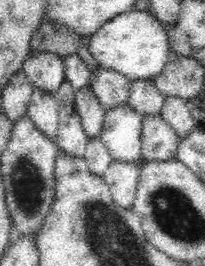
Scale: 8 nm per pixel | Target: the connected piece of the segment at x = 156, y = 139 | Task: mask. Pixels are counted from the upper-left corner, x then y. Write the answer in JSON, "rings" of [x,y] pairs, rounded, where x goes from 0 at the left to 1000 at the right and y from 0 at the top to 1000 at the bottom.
{"rings":[[[780,429],[693,444],[688,511],[683,594],[698,594],[698,605],[810,609],[859,598],[878,519]]]}

